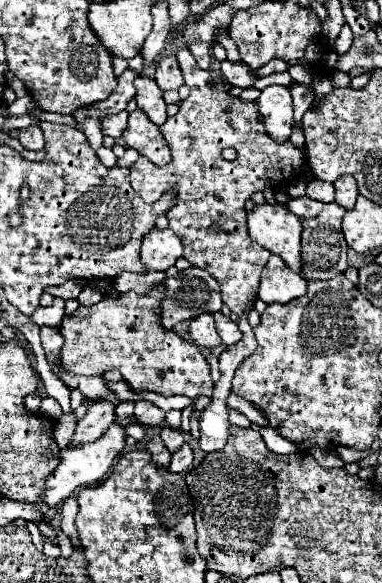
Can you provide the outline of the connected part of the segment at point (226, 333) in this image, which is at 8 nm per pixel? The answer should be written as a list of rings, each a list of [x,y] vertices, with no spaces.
[[[217,312],[217,314],[213,314],[213,318],[215,318],[215,328],[217,328],[217,334],[221,336],[221,340],[223,340],[223,344],[235,344],[235,342],[239,342],[241,340],[241,330],[237,328],[237,324],[235,322],[231,322],[231,318],[229,316],[223,316],[221,312]]]

